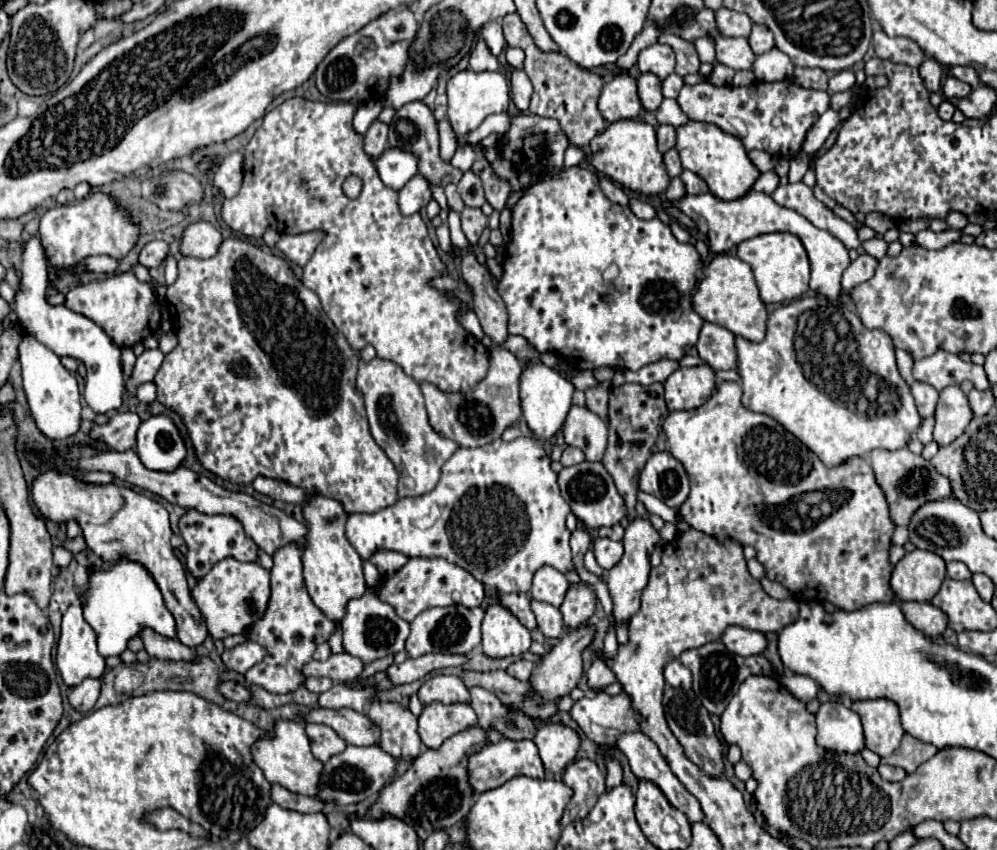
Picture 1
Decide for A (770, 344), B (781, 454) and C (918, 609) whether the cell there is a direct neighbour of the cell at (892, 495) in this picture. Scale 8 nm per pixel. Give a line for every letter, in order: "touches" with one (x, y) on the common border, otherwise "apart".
A: touches (886, 449)
B: touches (881, 489)
C: apart

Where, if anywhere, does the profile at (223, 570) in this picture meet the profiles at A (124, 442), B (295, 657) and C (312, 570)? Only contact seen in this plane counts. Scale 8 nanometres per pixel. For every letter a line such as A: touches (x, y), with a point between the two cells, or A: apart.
A: apart
B: touches (266, 605)
C: apart

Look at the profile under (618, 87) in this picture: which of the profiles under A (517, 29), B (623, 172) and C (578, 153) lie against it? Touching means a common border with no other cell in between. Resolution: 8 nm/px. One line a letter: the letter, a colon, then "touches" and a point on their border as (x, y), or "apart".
A: touches (597, 102)
B: touches (622, 119)
C: apart

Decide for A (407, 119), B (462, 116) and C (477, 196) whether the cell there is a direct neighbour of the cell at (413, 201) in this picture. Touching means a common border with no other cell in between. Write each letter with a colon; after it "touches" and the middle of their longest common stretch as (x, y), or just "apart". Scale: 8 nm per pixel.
A: touches (423, 177)
B: apart
C: apart

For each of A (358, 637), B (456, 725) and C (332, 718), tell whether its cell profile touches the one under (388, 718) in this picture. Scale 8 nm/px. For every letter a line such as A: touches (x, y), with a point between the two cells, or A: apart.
A: apart
B: touches (418, 733)
C: touches (373, 725)

